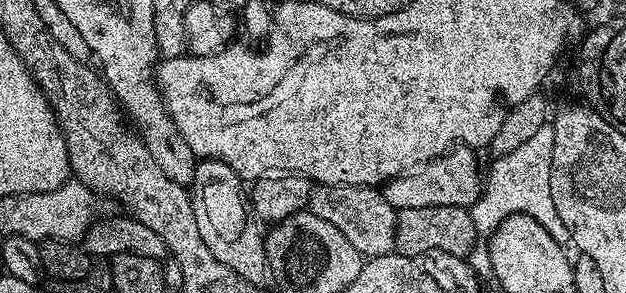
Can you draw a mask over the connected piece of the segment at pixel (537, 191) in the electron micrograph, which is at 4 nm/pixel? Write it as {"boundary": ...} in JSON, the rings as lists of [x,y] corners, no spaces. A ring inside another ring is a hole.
{"boundary":[[[519,149],[512,153],[495,158],[489,173],[487,170],[482,192],[469,207],[469,213],[474,220],[477,236],[489,237],[509,217],[510,214],[526,214],[542,223],[554,240],[564,243],[570,239],[566,225],[555,210],[554,199],[550,196],[550,169],[540,169],[534,173],[532,165],[520,165],[524,157],[520,157]]]}

